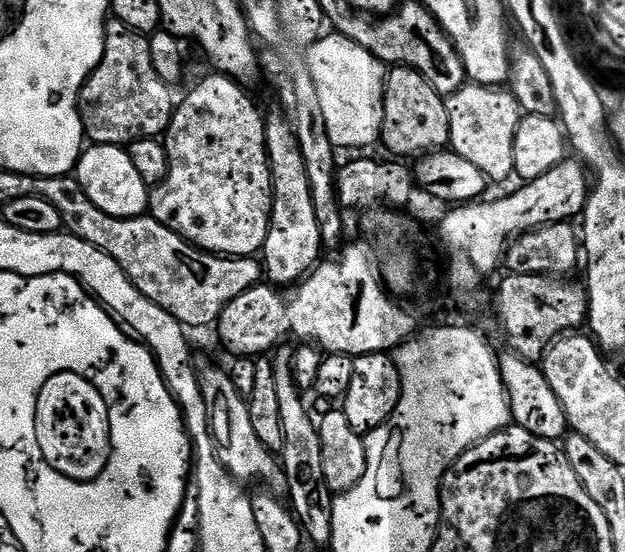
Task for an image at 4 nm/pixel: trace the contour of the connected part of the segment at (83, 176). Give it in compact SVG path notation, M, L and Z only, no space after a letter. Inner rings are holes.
M110 144L87 146L78 160L74 176L80 183L81 189L88 195L88 199L105 214L116 218L134 218L143 216L149 210L150 187L144 183L143 176L140 175L136 165L132 163L129 152L123 146Z

